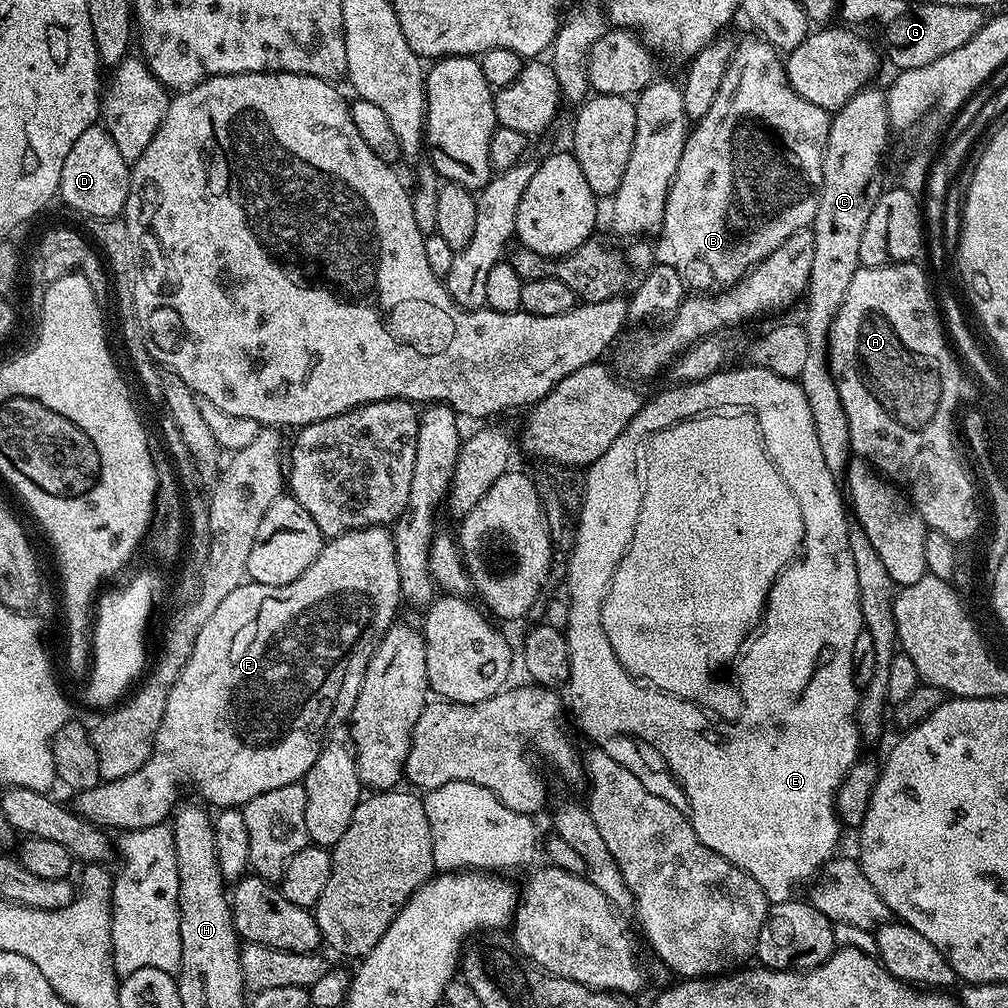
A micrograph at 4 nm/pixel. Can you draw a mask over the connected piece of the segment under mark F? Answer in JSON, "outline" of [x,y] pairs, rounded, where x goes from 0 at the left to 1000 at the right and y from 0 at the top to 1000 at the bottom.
{"outline":[[[381,522],[356,524],[350,528],[340,528],[338,532],[328,533],[317,545],[315,554],[312,554],[307,563],[296,574],[284,581],[264,581],[243,577],[234,585],[229,585],[228,589],[225,589],[224,593],[217,598],[212,609],[205,614],[200,625],[196,627],[188,656],[185,657],[185,661],[181,662],[176,676],[169,683],[168,691],[165,692],[164,707],[161,708],[160,718],[156,720],[155,733],[147,755],[139,763],[133,764],[131,768],[120,774],[100,776],[94,778],[89,784],[74,787],[73,805],[75,809],[91,814],[96,819],[102,819],[104,822],[119,821],[118,823],[123,825],[135,824],[141,823],[142,820],[164,816],[172,809],[176,799],[180,797],[179,782],[190,781],[199,790],[197,791],[199,795],[207,794],[207,796],[202,796],[207,799],[214,798],[215,803],[220,803],[238,802],[247,798],[252,792],[256,792],[256,788],[264,788],[264,784],[276,784],[276,780],[299,777],[303,768],[308,764],[308,760],[312,760],[315,748],[328,731],[329,725],[338,721],[348,711],[351,696],[355,692],[355,685],[359,685],[359,677],[363,673],[363,661],[369,650],[373,648],[373,642],[377,640],[379,633],[394,614],[393,602],[396,599],[399,599],[399,592],[395,577],[395,558],[391,554],[388,527]]]}

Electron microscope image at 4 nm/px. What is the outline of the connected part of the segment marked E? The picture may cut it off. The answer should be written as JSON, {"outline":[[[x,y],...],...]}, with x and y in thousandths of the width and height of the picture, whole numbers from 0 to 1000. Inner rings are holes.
{"outline":[[[723,364],[721,367],[710,369],[699,377],[690,377],[687,381],[671,379],[666,383],[659,383],[654,386],[655,390],[659,393],[659,397],[661,395],[663,397],[665,395],[667,397],[669,395],[675,397],[677,399],[677,407],[675,409],[677,411],[686,411],[687,414],[699,412],[696,403],[702,397],[734,397],[734,407],[741,407],[745,412],[750,414],[750,424],[754,427],[754,436],[758,438],[758,444],[768,458],[772,470],[776,470],[780,482],[784,482],[788,494],[792,494],[792,506],[796,506],[796,518],[798,519],[799,528],[796,551],[793,553],[792,558],[779,563],[771,571],[770,576],[766,578],[766,583],[762,587],[762,597],[758,601],[758,610],[749,624],[748,630],[741,636],[740,642],[732,651],[732,660],[734,659],[732,682],[737,691],[737,710],[729,716],[713,718],[708,716],[707,711],[703,707],[692,704],[690,699],[686,698],[683,694],[674,694],[672,690],[665,690],[658,685],[652,685],[646,681],[640,681],[638,678],[632,677],[617,661],[617,657],[613,657],[613,653],[609,649],[609,645],[597,625],[593,587],[591,591],[591,579],[602,581],[606,577],[608,569],[611,568],[611,563],[617,558],[617,554],[629,534],[629,522],[633,518],[633,510],[637,502],[637,482],[611,482],[611,452],[613,452],[611,446],[605,446],[605,448],[597,450],[597,454],[593,454],[590,458],[583,461],[579,473],[577,506],[575,507],[574,516],[569,521],[571,535],[567,537],[567,549],[563,555],[563,569],[562,572],[562,586],[563,589],[563,621],[562,630],[563,633],[563,644],[565,645],[565,673],[562,680],[562,687],[567,689],[567,702],[565,698],[566,709],[567,706],[571,709],[571,714],[575,717],[576,724],[587,733],[586,737],[590,741],[597,743],[601,748],[605,748],[605,752],[609,752],[609,756],[621,760],[621,764],[625,764],[625,768],[629,768],[629,772],[633,772],[633,776],[637,776],[637,780],[641,780],[641,784],[645,784],[645,788],[653,788],[653,792],[661,792],[661,796],[665,796],[665,800],[672,802],[685,815],[685,819],[688,819],[688,827],[692,827],[692,831],[697,837],[704,839],[704,843],[716,847],[716,851],[720,851],[728,859],[732,859],[732,863],[736,863],[741,869],[748,871],[748,875],[752,875],[752,879],[758,885],[758,890],[761,891],[763,898],[768,898],[777,893],[787,892],[789,885],[786,884],[793,877],[800,876],[799,878],[801,878],[811,868],[809,865],[813,861],[814,864],[820,858],[821,854],[830,848],[829,840],[833,837],[835,818],[833,813],[829,811],[829,785],[835,776],[835,772],[839,772],[839,768],[845,763],[846,758],[849,757],[851,751],[854,749],[853,742],[855,743],[853,725],[851,724],[851,716],[849,715],[849,705],[851,704],[854,684],[851,682],[851,679],[849,683],[851,675],[847,670],[845,650],[847,649],[847,633],[851,633],[851,629],[857,623],[857,614],[855,613],[853,586],[851,585],[851,568],[847,566],[847,550],[843,550],[843,530],[841,529],[843,508],[839,503],[839,496],[835,491],[835,484],[831,479],[831,473],[823,470],[818,456],[815,455],[815,445],[812,443],[812,427],[808,427],[808,414],[804,411],[804,399],[796,387],[796,383],[790,377],[773,373],[759,365],[741,364]],[[690,389],[696,393],[696,395],[692,395],[692,399],[688,399],[688,391]]]}

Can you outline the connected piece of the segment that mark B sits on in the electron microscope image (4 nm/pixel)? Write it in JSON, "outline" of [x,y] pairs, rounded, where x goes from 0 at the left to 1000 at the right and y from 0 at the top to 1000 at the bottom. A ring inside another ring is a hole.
{"outline":[[[743,34],[738,41],[731,43],[726,49],[726,57],[720,65],[720,77],[716,77],[716,85],[712,85],[712,93],[708,93],[708,101],[704,110],[694,119],[689,120],[688,126],[683,132],[683,140],[679,142],[677,157],[673,161],[673,169],[669,173],[667,183],[663,187],[661,208],[659,209],[659,225],[657,235],[663,241],[663,254],[672,272],[679,278],[680,287],[690,292],[713,292],[720,286],[726,285],[738,277],[750,263],[757,260],[772,244],[784,236],[792,228],[803,225],[812,208],[812,196],[815,185],[815,157],[821,130],[825,124],[823,113],[815,105],[808,105],[808,101],[800,101],[782,80],[775,53],[769,50],[761,41],[750,34]]]}

